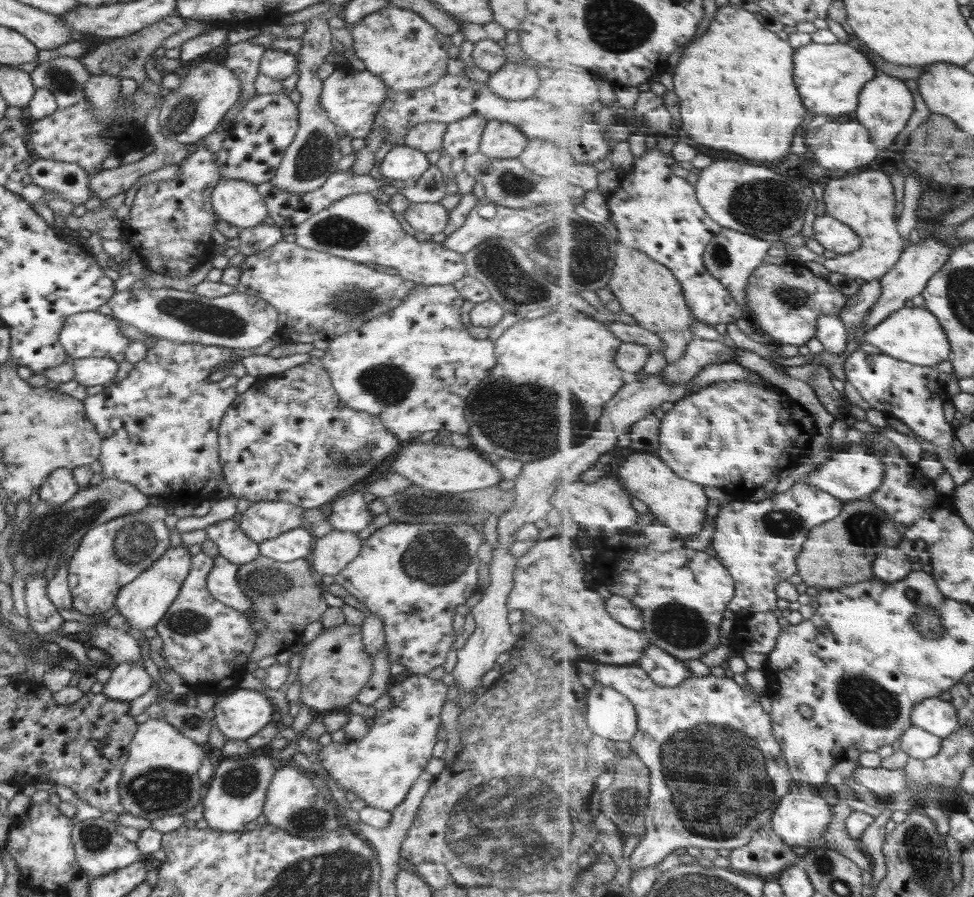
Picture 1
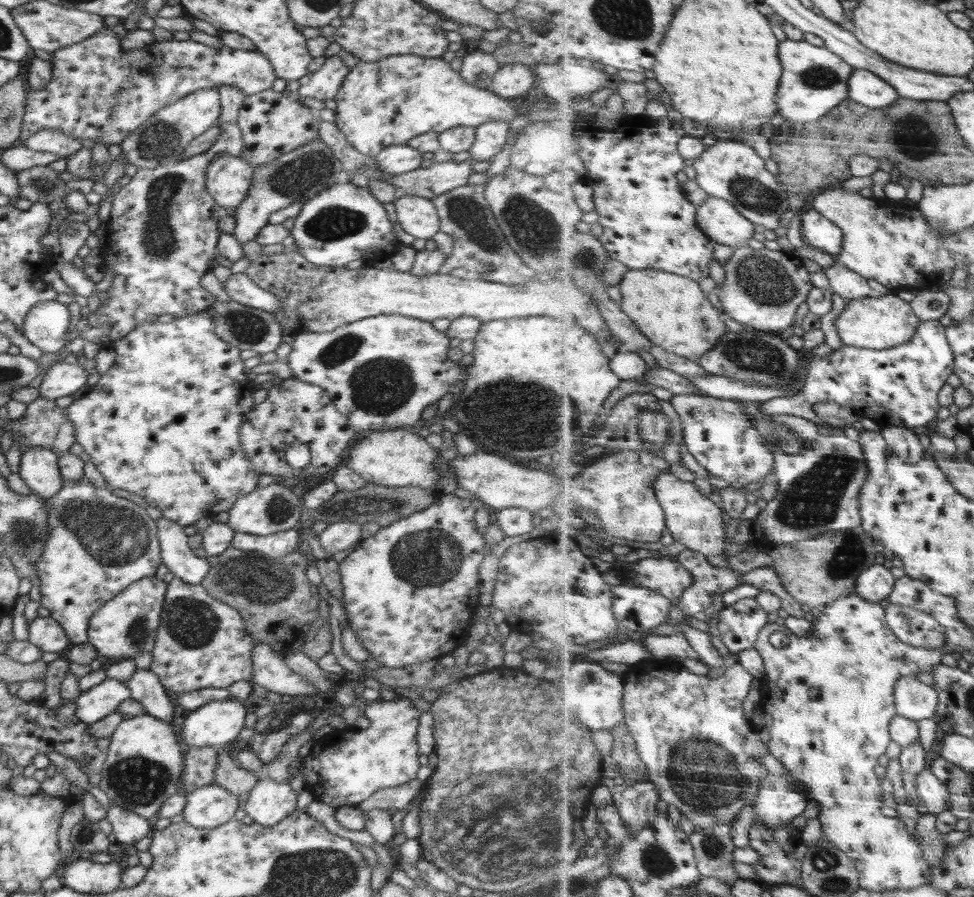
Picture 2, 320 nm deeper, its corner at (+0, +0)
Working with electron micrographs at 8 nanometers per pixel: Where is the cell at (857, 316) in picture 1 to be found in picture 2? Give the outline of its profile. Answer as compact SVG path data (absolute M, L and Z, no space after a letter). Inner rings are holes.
M842 262L826 267L824 271L829 277L830 288L846 299L846 301L876 295L875 290L872 289L870 282L868 282L868 278L862 276L862 273L847 267Z

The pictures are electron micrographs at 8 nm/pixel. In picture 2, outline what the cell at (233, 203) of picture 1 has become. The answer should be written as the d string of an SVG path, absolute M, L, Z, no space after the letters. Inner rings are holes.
M218 153L206 169L209 195L224 209L236 208L247 195L253 169L239 156Z

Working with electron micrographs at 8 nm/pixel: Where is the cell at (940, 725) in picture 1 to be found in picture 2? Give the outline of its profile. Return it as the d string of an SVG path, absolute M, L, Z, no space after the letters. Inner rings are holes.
M911 676L899 680L895 696L898 714L917 721L933 719L941 703L941 696L934 686Z

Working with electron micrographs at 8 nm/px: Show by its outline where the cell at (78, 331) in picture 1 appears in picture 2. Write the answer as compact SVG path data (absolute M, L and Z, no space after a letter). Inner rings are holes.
M55 300L38 301L26 313L23 336L44 353L58 353L70 343L70 341L66 341L70 325L70 315L68 307L63 303Z

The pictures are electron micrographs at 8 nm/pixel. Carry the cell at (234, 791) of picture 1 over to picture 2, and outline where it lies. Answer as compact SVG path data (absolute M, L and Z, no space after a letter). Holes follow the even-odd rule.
M217 784L196 788L186 794L182 816L195 828L217 828L234 819L239 797Z

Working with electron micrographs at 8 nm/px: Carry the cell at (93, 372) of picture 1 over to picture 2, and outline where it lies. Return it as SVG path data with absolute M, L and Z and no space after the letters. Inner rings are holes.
M65 362L54 364L43 373L36 388L40 391L42 399L56 400L60 397L79 395L93 382L93 378L87 374L84 366L66 364Z

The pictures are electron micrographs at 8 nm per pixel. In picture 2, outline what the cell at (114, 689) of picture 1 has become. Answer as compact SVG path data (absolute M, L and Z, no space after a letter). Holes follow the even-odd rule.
M107 678L98 686L85 690L76 698L75 715L86 724L98 722L101 718L112 714L118 705L131 697L131 690L125 682Z

